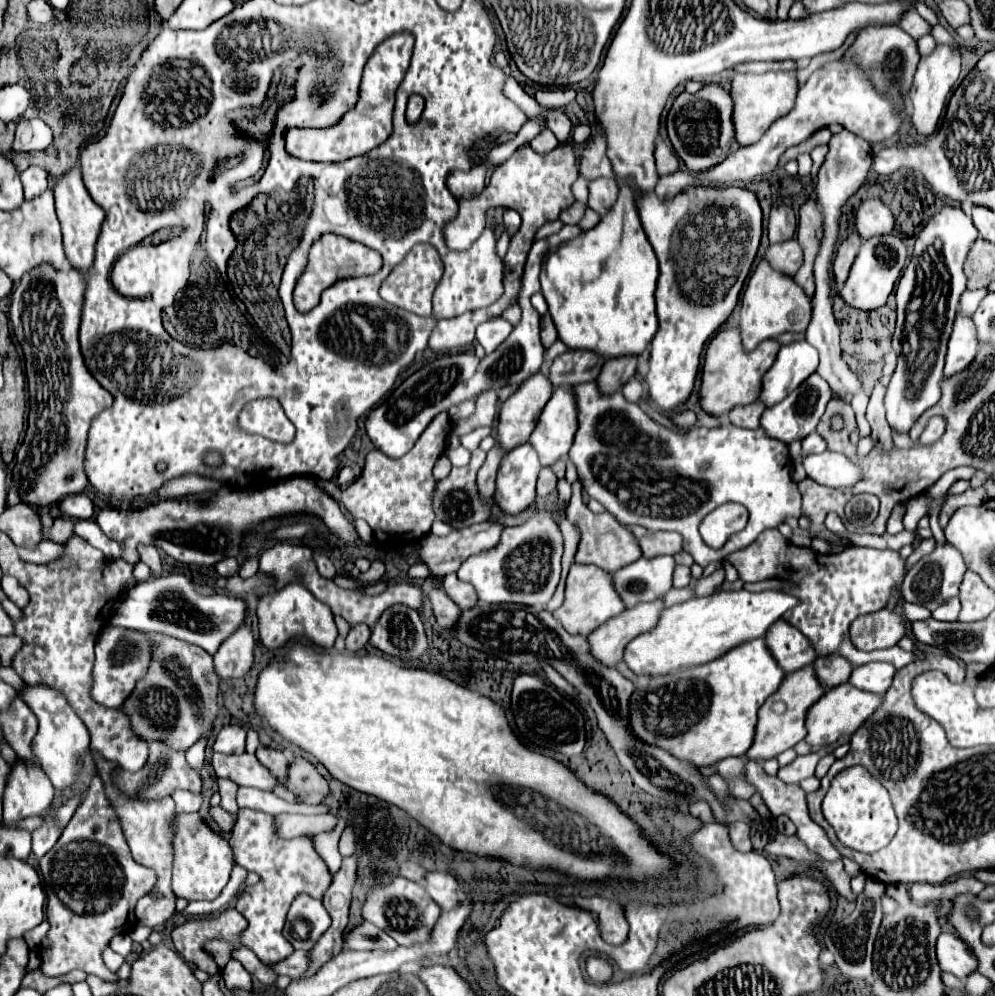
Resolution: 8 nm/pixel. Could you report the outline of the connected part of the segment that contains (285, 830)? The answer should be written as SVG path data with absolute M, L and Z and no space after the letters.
M283 813L273 819L275 833L281 839L291 839L301 833L329 833L337 825L335 815L291 815Z

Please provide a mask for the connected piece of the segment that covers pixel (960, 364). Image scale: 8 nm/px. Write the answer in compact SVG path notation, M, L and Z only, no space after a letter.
M957 313L953 333L949 339L949 349L947 349L947 359L945 359L945 369L943 369L943 379L953 377L955 373L961 373L977 353L977 337L975 337L975 327L971 317L963 317Z

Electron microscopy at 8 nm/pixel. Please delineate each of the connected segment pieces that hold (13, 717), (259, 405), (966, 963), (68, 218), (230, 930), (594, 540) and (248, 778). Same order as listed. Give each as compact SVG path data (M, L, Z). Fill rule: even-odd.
M17 697L11 703L11 713L3 713L3 737L21 759L31 761L31 741L37 733L37 719L31 709Z
M257 399L245 405L239 415L239 425L249 431L263 435L277 443L291 443L295 437L295 427L283 413L275 399Z
M943 931L937 939L937 959L943 973L951 973L957 979L967 979L971 971L977 969L975 953L971 953L971 947L955 937L951 931Z
M79 167L67 171L63 177L57 179L57 185L55 185L55 207L57 207L57 217L59 217L59 223L61 223L63 247L65 247L67 261L69 261L69 265L73 269L79 269L79 271L87 273L91 269L91 265L93 265L95 241L97 241L101 223L105 219L105 211L87 193L87 189L83 185L83 179L81 179Z
M225 909L217 917L189 919L183 925L173 929L173 945L175 951L195 967L205 973L213 973L213 957L203 949L205 941L219 937L227 941L237 941L241 931L247 927L247 921L239 911Z
M579 479L572 484L572 497L567 507L567 519L573 521L581 529L581 543L575 555L579 563L585 563L585 565L591 563L591 565L597 565L599 569L605 569L607 573L615 573L643 555L635 537L629 533L629 529L621 525L615 517L611 517L611 513L605 511L601 515L595 515L587 509L587 505L582 500L582 485Z
M213 755L213 767L217 777L227 777L239 787L255 787L263 791L273 791L279 779L259 763L255 755Z

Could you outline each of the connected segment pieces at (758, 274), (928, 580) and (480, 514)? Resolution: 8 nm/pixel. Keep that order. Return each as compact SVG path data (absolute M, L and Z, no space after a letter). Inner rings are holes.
M761 261L753 275L749 277L747 289L741 297L741 311L739 311L739 331L741 331L741 345L749 353L765 339L775 339L781 333L805 333L811 321L811 301L805 291L783 273L773 271L767 261Z
M943 543L943 545L935 545L933 553L921 557L911 571L905 575L903 587L901 587L901 595L905 601L909 603L917 603L927 607L929 611L937 609L943 601L947 601L949 597L955 597L959 593L959 583L963 579L963 573L967 571L961 553L951 545L951 543Z
M475 449L471 453L471 461L465 467L453 467L451 473L435 483L435 497L433 497L433 509L435 509L435 517L447 525L451 525L453 529L463 529L475 523L483 523L489 519L491 511L477 499L477 489L475 489L475 477L479 467L485 461L485 451Z

